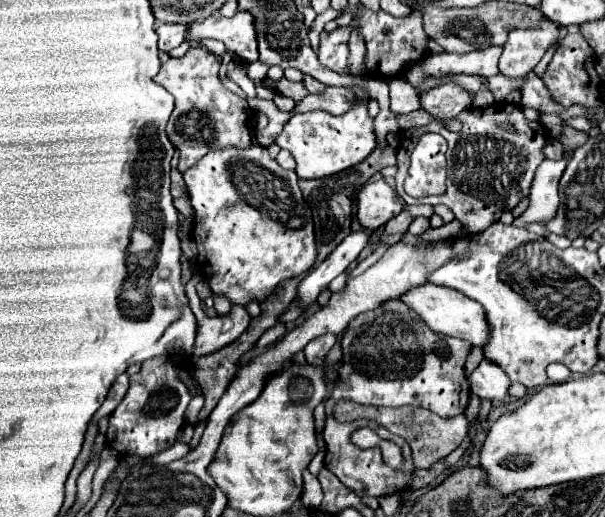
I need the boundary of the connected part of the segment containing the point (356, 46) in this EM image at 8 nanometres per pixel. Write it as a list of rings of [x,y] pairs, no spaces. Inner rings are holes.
[[[352,33],[350,37],[350,67],[354,69],[354,73],[358,73],[358,69],[362,69],[364,63],[364,41],[360,41],[362,37],[358,33]]]

